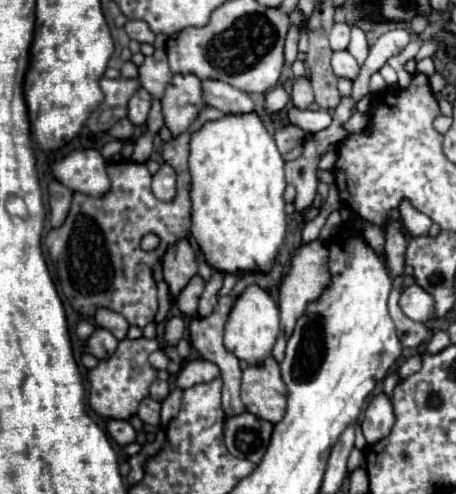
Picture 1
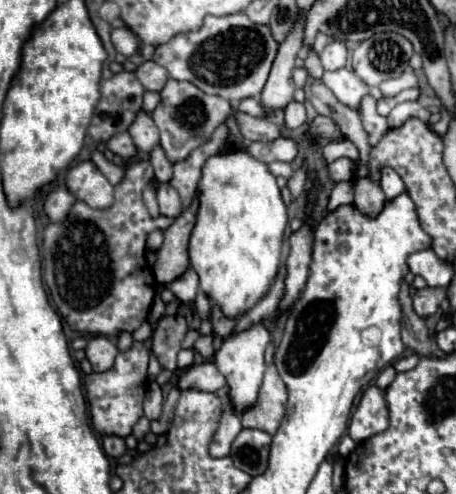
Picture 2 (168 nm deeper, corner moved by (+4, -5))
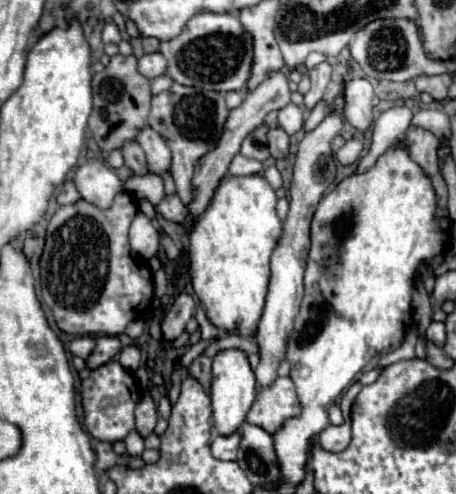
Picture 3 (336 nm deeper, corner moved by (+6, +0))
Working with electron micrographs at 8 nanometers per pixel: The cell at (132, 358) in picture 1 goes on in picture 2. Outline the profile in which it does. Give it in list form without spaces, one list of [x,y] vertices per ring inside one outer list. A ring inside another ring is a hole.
[[[133,342],[133,346],[125,352],[119,352],[115,364],[107,372],[93,372],[85,378],[85,390],[89,398],[91,422],[99,434],[117,434],[129,436],[135,422],[143,416],[143,392],[147,384],[147,366],[149,366],[149,350],[143,342]]]

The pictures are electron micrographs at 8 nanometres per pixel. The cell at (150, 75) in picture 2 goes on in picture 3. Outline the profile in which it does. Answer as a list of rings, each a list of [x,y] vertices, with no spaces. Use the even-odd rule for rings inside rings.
[[[149,53],[149,55],[143,55],[139,59],[139,71],[147,79],[155,79],[155,77],[163,75],[165,67],[167,67],[167,63],[165,63],[165,57],[161,53]]]

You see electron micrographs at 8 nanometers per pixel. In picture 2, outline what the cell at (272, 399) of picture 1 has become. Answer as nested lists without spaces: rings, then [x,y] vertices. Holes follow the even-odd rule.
[[[269,366],[263,378],[263,386],[259,390],[259,398],[251,408],[243,410],[241,422],[245,428],[257,428],[275,434],[283,418],[285,404],[287,404],[287,388],[279,378],[275,366]]]

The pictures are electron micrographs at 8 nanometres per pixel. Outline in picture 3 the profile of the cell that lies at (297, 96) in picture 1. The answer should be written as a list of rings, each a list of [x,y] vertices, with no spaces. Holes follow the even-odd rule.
[[[287,105],[279,111],[279,127],[287,133],[287,135],[295,135],[301,131],[303,127],[303,109],[297,105]]]

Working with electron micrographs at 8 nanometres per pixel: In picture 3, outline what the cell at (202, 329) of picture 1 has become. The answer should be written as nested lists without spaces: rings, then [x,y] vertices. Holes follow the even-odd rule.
[[[233,433],[229,437],[221,437],[217,435],[211,443],[211,453],[215,459],[221,461],[235,461],[237,459],[237,447],[241,441],[241,433]]]

